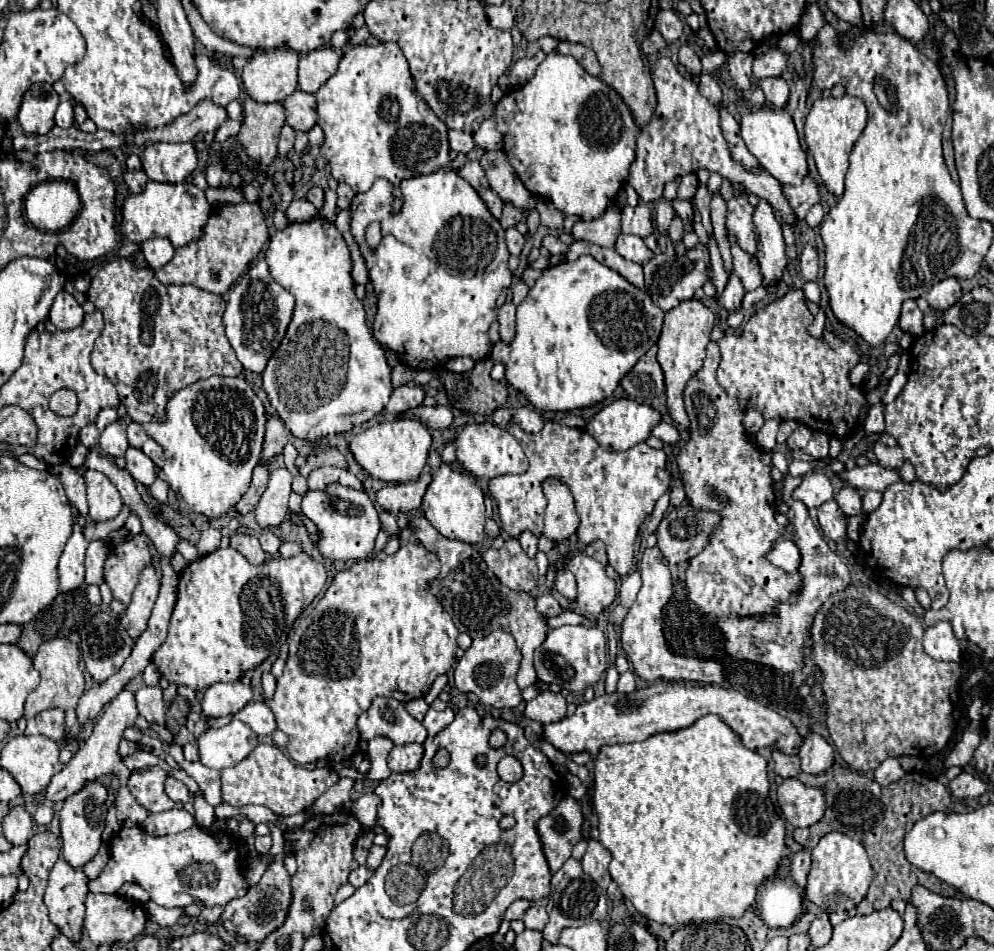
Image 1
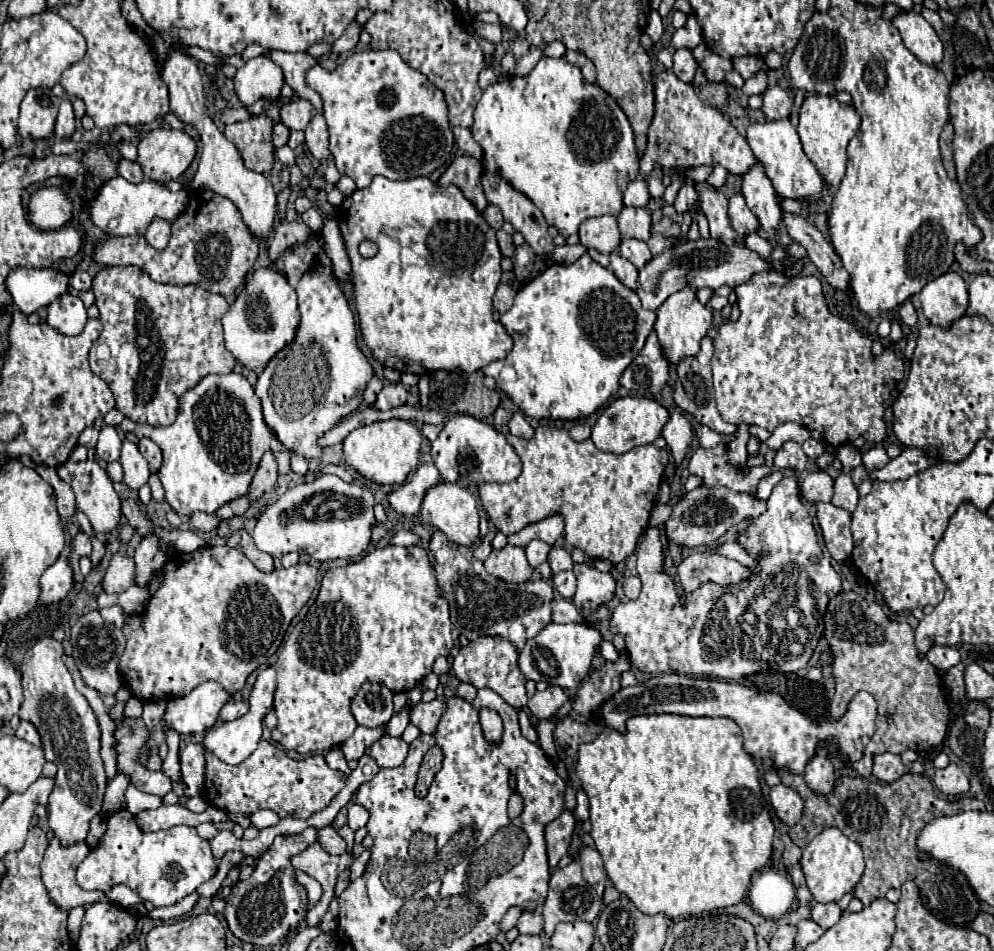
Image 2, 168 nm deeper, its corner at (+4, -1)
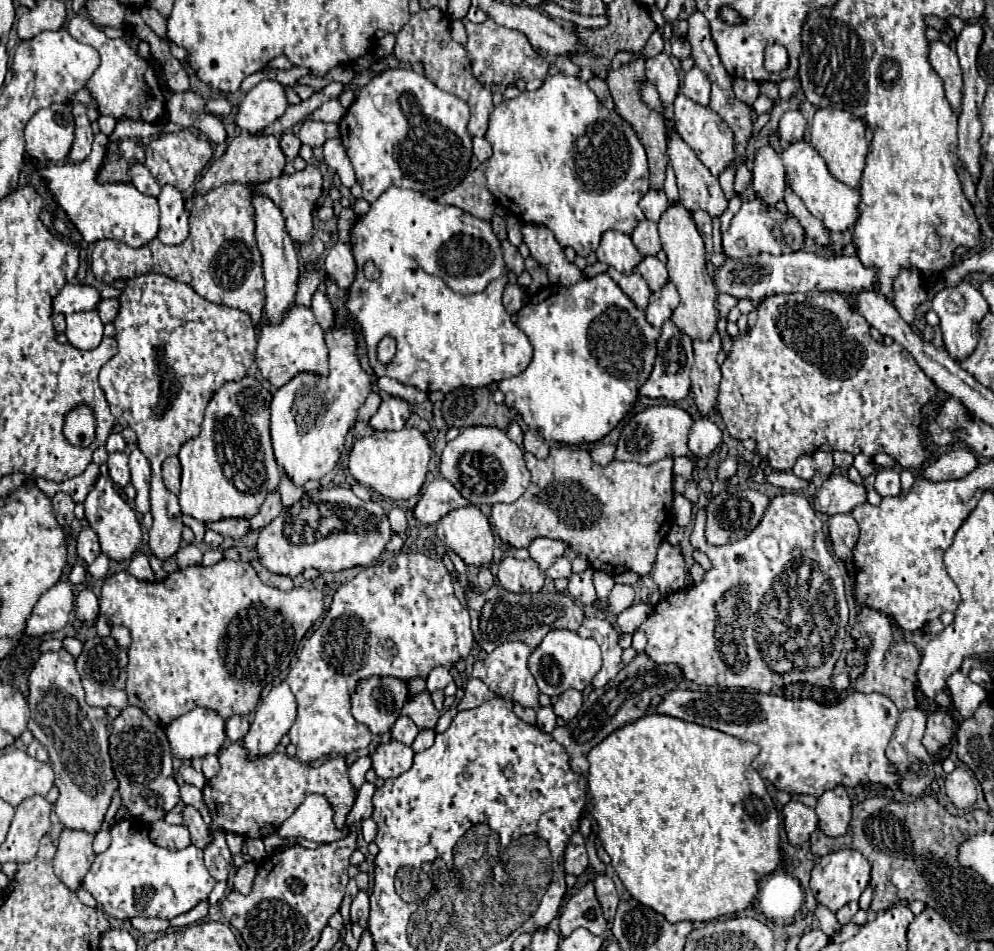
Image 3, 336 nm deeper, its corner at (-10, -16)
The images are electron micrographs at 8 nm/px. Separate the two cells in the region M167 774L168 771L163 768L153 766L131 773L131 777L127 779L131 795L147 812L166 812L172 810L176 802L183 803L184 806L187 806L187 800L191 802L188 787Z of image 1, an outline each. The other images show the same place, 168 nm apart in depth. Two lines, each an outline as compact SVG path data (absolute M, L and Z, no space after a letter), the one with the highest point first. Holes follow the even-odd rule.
M159 766L145 767L131 773L127 779L131 795L135 797L147 812L159 813L172 810L176 802L173 802L165 793L165 779L168 778L168 771Z
M168 776L168 778L165 779L165 793L173 802L180 802L183 803L184 806L187 806L188 801L191 802L192 796L189 792L188 787L185 786L185 784L179 780L176 780L176 778L172 778L172 776Z

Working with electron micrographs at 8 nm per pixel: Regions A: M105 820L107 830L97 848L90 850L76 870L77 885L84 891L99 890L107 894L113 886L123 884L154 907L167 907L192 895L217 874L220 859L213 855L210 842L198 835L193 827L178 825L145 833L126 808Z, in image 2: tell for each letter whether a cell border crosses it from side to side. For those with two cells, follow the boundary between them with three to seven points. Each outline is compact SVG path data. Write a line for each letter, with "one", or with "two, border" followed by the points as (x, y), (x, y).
A: one

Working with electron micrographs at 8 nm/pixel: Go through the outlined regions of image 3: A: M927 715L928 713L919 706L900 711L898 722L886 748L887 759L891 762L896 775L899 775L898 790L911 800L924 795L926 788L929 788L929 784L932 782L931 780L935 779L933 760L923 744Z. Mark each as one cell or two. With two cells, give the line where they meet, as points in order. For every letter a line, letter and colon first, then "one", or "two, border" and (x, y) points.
A: one

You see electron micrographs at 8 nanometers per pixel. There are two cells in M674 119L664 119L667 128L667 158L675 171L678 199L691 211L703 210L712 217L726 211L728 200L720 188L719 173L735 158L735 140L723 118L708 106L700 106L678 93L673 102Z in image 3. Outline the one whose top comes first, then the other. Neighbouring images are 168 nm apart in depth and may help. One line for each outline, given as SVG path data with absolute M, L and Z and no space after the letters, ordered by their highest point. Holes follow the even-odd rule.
M678 93L675 98L673 108L679 137L693 149L697 158L703 162L711 174L718 177L719 173L723 172L723 169L727 168L727 165L735 158L735 140L732 130L717 112L713 112L708 106L700 106L682 93Z
M664 119L665 127L667 128L667 158L668 163L671 163L673 171L675 171L676 182L678 187L678 199L681 204L691 211L703 210L708 212L712 217L721 216L726 211L728 200L723 194L723 190L720 188L719 179L711 174L710 170L706 168L697 158L693 149L679 137L679 133L676 130L676 122L674 119Z

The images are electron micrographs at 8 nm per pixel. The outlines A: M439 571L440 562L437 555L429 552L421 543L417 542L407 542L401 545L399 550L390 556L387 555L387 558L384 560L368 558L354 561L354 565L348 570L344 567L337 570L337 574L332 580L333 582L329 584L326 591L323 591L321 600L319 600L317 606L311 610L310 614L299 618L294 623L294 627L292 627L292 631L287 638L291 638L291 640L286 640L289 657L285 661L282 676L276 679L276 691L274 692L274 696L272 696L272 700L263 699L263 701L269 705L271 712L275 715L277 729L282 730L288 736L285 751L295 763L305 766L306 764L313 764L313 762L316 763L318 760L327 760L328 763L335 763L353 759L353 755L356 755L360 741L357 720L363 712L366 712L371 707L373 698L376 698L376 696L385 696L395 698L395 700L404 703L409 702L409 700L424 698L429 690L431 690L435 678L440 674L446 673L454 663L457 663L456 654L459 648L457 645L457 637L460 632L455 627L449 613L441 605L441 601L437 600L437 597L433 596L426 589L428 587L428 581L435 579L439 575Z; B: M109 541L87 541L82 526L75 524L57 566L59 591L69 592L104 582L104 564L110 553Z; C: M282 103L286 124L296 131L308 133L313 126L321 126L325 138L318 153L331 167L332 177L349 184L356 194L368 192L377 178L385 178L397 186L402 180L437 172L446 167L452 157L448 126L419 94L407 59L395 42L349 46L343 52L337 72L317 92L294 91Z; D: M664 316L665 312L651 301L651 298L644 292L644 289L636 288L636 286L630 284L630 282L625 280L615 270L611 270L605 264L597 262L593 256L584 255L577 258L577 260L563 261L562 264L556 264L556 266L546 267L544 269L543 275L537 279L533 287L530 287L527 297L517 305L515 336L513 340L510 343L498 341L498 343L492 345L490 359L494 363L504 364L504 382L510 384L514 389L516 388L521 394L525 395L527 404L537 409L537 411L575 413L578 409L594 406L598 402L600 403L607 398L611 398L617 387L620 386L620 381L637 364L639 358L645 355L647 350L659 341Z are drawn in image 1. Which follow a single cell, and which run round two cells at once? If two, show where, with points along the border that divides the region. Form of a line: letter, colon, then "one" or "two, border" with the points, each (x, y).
A: one
B: two, border (89, 541), (84, 554), (84, 585)
C: two, border (314, 94), (317, 114), (316, 124)
D: one

